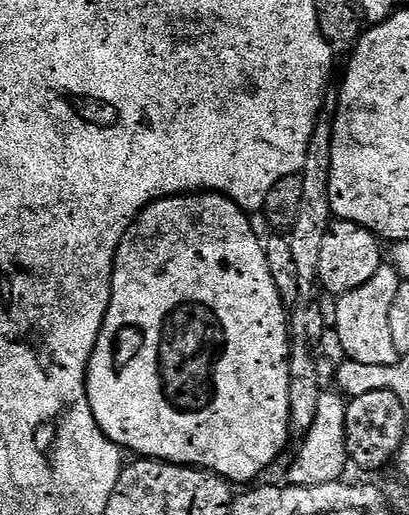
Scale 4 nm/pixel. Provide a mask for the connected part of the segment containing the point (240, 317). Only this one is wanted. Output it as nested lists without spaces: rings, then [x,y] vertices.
[[[187,193],[180,197],[164,197],[158,201],[152,201],[146,209],[131,223],[131,227],[123,235],[123,239],[117,248],[117,254],[113,257],[113,278],[111,279],[111,295],[109,296],[109,306],[107,315],[103,319],[103,327],[99,331],[99,339],[93,348],[93,354],[89,360],[89,373],[85,376],[85,386],[87,387],[87,399],[91,403],[91,411],[95,415],[95,423],[103,431],[103,435],[109,441],[114,441],[122,450],[130,449],[133,455],[141,459],[150,461],[166,461],[171,465],[192,465],[195,469],[203,469],[207,473],[213,473],[217,477],[222,477],[224,481],[236,483],[236,481],[256,482],[261,472],[280,455],[285,449],[285,443],[291,438],[289,427],[289,347],[291,344],[291,317],[285,314],[286,302],[282,301],[279,291],[275,287],[275,279],[271,279],[271,270],[267,267],[264,244],[257,241],[257,233],[253,230],[253,225],[249,221],[244,209],[238,208],[233,201],[222,196],[221,193]]]

